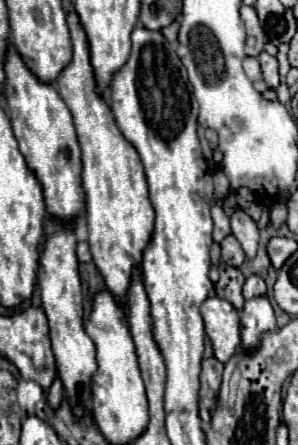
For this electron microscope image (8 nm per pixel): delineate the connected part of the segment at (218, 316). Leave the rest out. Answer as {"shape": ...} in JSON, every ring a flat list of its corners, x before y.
{"shape":[[208,297,200,307,214,357,226,363,240,345,240,317,234,305,220,297]]}

